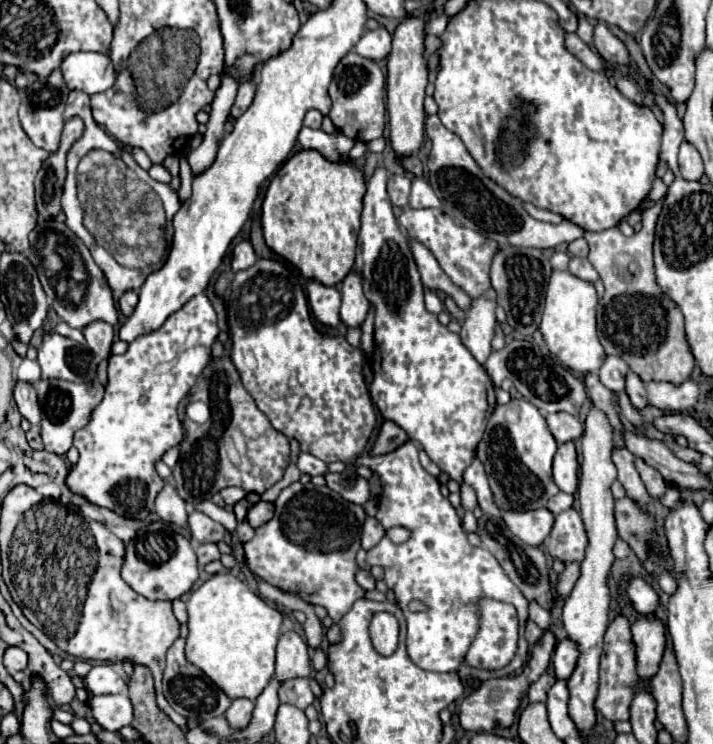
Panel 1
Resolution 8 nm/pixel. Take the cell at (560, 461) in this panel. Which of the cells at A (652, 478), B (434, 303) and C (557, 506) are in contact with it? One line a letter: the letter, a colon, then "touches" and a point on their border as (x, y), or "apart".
A: apart
B: apart
C: touches (566, 492)

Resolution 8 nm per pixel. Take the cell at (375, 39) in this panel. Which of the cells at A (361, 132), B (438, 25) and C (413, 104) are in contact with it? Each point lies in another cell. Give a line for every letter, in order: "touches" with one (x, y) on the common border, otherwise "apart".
A: touches (364, 57)
B: apart
C: touches (391, 46)

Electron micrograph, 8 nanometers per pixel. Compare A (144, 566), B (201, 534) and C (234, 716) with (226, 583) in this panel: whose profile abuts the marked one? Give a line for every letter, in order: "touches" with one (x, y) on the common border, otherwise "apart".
A: touches (192, 589)
B: apart
C: touches (244, 697)

